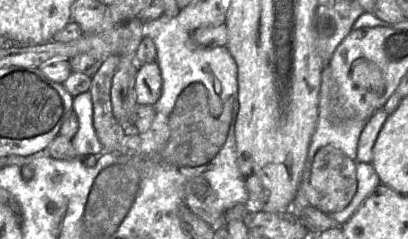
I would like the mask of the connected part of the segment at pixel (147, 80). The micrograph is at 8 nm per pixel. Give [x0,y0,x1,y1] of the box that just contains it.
[135,61,162,106]

